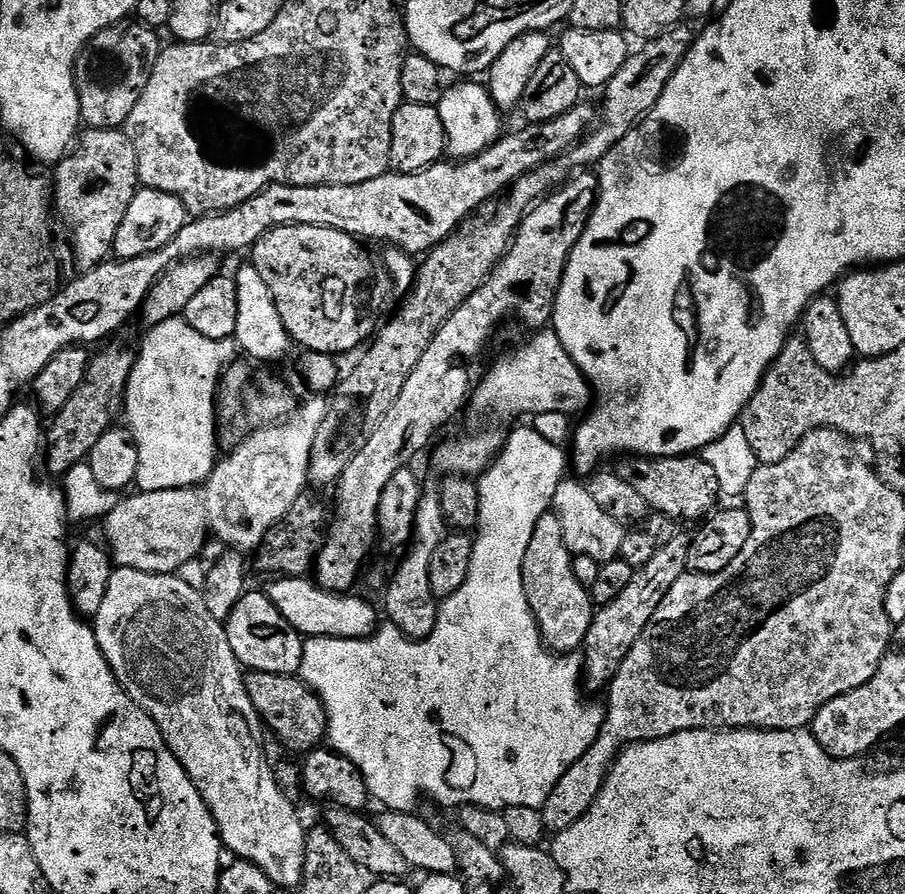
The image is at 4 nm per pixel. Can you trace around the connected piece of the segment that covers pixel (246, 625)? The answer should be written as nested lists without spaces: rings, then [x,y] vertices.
[[[245,591],[244,597],[234,606],[230,618],[226,621],[230,650],[234,650],[234,658],[238,658],[241,668],[248,672],[265,672],[266,674],[297,675],[302,666],[305,637],[278,614],[278,606],[270,602],[263,592]]]

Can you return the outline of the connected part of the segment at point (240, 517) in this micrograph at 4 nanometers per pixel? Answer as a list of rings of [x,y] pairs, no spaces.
[[[312,398],[316,400],[308,400],[304,405],[297,407],[292,415],[287,417],[283,422],[277,422],[268,425],[267,428],[260,428],[253,431],[251,434],[239,441],[239,444],[232,450],[230,456],[224,460],[221,459],[216,465],[216,469],[210,474],[210,478],[205,484],[197,484],[194,488],[179,488],[178,490],[154,490],[153,492],[137,491],[136,496],[125,495],[121,499],[118,506],[114,506],[114,510],[110,510],[110,514],[103,517],[102,525],[104,524],[104,536],[106,547],[112,553],[112,563],[116,568],[129,568],[130,570],[142,570],[150,574],[162,574],[163,576],[171,576],[176,574],[180,567],[186,562],[197,559],[203,553],[205,544],[209,543],[208,536],[213,532],[215,539],[219,543],[227,546],[232,550],[255,550],[259,548],[262,538],[266,538],[269,530],[279,522],[282,518],[286,518],[286,514],[294,506],[294,502],[298,502],[298,498],[305,495],[306,489],[309,487],[308,471],[310,470],[310,458],[314,450],[314,440],[320,429],[320,423],[329,415],[330,404],[324,398]]]

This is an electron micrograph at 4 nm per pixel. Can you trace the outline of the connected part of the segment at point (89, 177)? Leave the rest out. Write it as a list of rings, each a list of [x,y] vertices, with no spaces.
[[[88,128],[79,133],[69,155],[55,165],[54,212],[72,235],[72,252],[81,269],[97,268],[109,255],[118,226],[141,187],[134,146],[124,131]]]

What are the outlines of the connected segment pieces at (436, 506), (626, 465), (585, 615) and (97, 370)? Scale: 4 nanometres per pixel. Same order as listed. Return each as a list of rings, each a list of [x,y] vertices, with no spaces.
[[[421,495],[418,514],[414,522],[414,530],[412,531],[412,538],[407,545],[406,551],[403,553],[403,555],[405,554],[404,561],[397,566],[396,577],[388,584],[388,593],[384,596],[384,608],[382,604],[383,615],[384,612],[388,615],[385,616],[387,623],[398,626],[398,630],[402,630],[402,634],[404,636],[409,636],[412,640],[425,640],[425,638],[432,633],[438,622],[440,604],[436,599],[436,595],[430,590],[430,558],[434,558],[434,550],[438,550],[438,546],[442,546],[445,535],[446,525],[444,522],[444,515],[442,514],[439,495]]]
[[[689,454],[686,456],[634,456],[625,455],[615,461],[614,471],[622,482],[627,482],[629,486],[634,486],[642,498],[646,498],[649,509],[653,513],[661,516],[668,516],[671,520],[683,522],[683,520],[703,521],[717,511],[716,499],[721,499],[719,480],[715,470],[710,463],[704,460],[703,455]]]
[[[549,514],[544,516],[538,526],[534,526],[534,534],[530,538],[530,546],[526,546],[526,558],[522,562],[522,582],[526,586],[526,598],[540,628],[540,637],[545,644],[557,654],[572,654],[583,645],[586,634],[592,625],[594,615],[594,601],[591,591],[574,578],[572,553],[562,538],[562,522],[559,516]]]
[[[108,342],[103,345],[104,348],[100,353],[93,355],[88,362],[88,373],[82,382],[82,386],[78,386],[78,390],[74,390],[74,394],[70,398],[70,402],[66,402],[66,406],[62,406],[62,410],[57,416],[51,417],[49,426],[46,428],[46,440],[52,444],[56,444],[52,449],[47,449],[46,460],[48,456],[48,468],[57,478],[67,476],[68,471],[74,466],[85,463],[89,454],[94,450],[94,445],[98,443],[98,438],[102,438],[102,434],[106,434],[121,419],[124,411],[124,399],[126,398],[126,386],[130,382],[130,374],[134,370],[134,362],[136,361],[136,352],[128,349],[124,344],[112,344]]]

